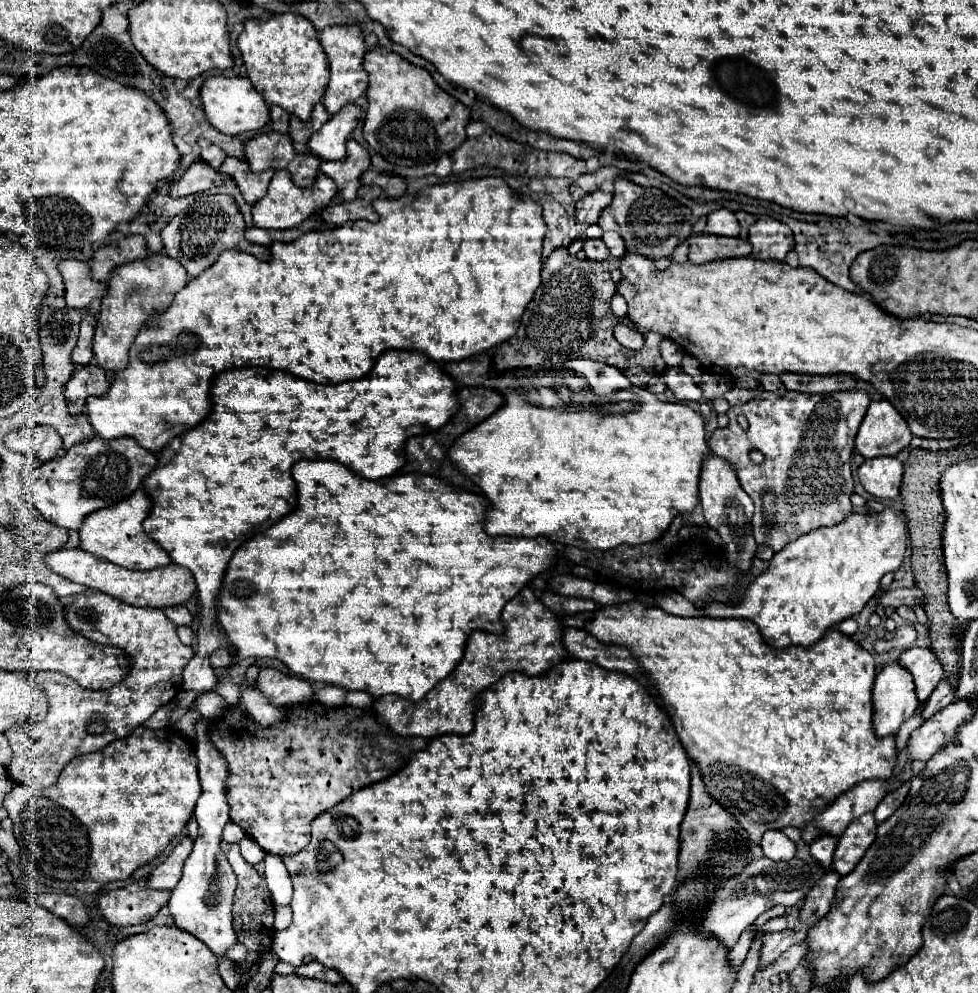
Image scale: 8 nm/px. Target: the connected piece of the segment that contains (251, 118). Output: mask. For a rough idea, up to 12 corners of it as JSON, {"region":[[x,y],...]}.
{"region":[[249,78],[201,86],[207,122],[223,134],[255,132],[269,106]]}

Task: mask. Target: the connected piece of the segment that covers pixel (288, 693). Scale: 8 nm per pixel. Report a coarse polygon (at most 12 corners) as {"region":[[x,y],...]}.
{"region":[[261,668],[255,688],[277,708],[313,698],[307,680]]}

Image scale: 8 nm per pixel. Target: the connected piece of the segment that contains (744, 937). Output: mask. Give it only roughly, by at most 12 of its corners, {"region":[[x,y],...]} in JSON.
{"region":[[751,926],[741,934],[739,942],[731,948],[729,960],[733,966],[741,966],[745,960],[753,930]]}

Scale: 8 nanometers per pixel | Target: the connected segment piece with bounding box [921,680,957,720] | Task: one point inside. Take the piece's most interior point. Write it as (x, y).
(944, 694)

